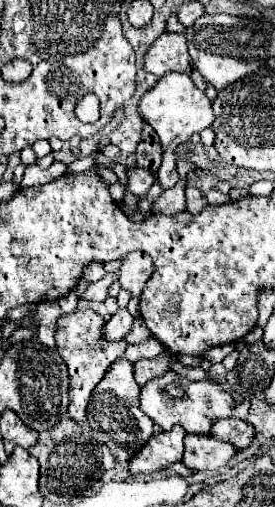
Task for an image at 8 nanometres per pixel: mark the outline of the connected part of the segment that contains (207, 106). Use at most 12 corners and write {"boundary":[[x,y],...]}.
{"boundary":[[180,72],[138,102],[160,138],[158,182],[178,182],[172,154],[214,122],[212,104]]}

